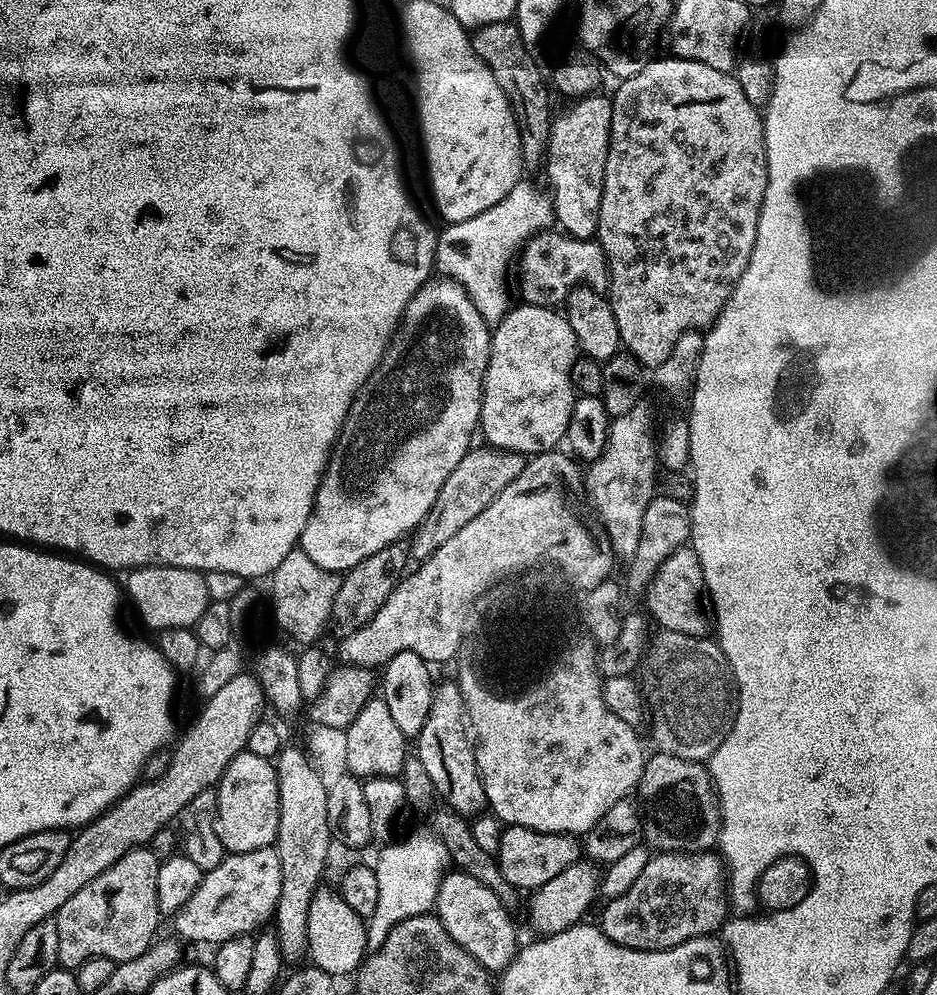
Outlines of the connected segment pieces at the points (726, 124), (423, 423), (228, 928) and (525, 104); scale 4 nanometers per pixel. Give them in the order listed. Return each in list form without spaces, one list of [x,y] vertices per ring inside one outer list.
[[[667,58],[668,60],[649,59],[648,63],[642,66],[642,70],[638,70],[638,74],[634,74],[630,78],[619,81],[616,96],[611,97],[612,102],[612,121],[610,122],[610,142],[608,143],[608,153],[606,154],[606,166],[604,167],[604,185],[602,186],[602,200],[600,202],[600,213],[598,214],[598,222],[596,223],[595,239],[598,241],[601,250],[604,252],[604,258],[608,263],[608,290],[606,293],[609,305],[613,308],[614,319],[618,324],[618,334],[620,335],[621,345],[626,349],[627,355],[633,356],[639,364],[644,365],[645,369],[655,370],[662,366],[662,362],[666,362],[666,358],[670,358],[671,350],[678,338],[684,331],[690,329],[703,329],[705,326],[711,325],[716,315],[724,308],[724,303],[728,301],[728,296],[732,292],[732,286],[736,279],[744,273],[744,267],[748,264],[748,259],[752,253],[752,243],[756,237],[756,227],[758,226],[758,214],[766,182],[768,181],[768,168],[764,165],[764,123],[761,113],[758,111],[757,105],[752,104],[746,94],[742,94],[742,86],[738,86],[735,75],[723,72],[722,70],[713,70],[710,66],[706,66],[702,62],[694,62],[693,60],[678,60],[675,58]]]
[[[430,280],[414,294],[414,298],[407,304],[401,324],[380,360],[380,365],[372,371],[370,378],[360,387],[356,397],[352,399],[350,410],[346,414],[344,424],[340,427],[340,436],[328,457],[328,464],[324,468],[324,477],[314,498],[314,506],[310,518],[300,535],[298,548],[314,562],[315,566],[324,571],[343,574],[358,566],[366,558],[378,554],[378,550],[389,548],[391,544],[399,544],[409,534],[415,532],[416,527],[426,518],[430,506],[434,506],[434,498],[438,498],[438,490],[446,483],[446,478],[454,471],[454,466],[462,462],[462,458],[473,447],[472,435],[477,435],[480,427],[480,403],[484,389],[484,375],[486,366],[490,362],[490,342],[492,340],[491,327],[485,322],[478,310],[475,309],[469,296],[456,283],[445,280]]]
[[[275,847],[225,855],[224,860],[218,862],[218,866],[214,866],[214,870],[204,873],[198,890],[194,890],[193,896],[171,917],[172,928],[177,932],[173,933],[181,941],[189,940],[192,944],[212,944],[211,946],[218,946],[235,936],[255,933],[262,926],[259,924],[273,917],[281,890],[282,862],[279,861]]]
[[[512,20],[484,24],[471,33],[470,39],[478,58],[490,70],[490,74],[494,74],[494,82],[502,86],[502,94],[506,94],[510,102],[520,131],[520,146],[525,161],[539,161],[548,147],[548,131],[552,129],[554,114],[552,110],[548,110],[550,88],[546,83],[545,73],[544,76],[540,73],[540,68],[532,57],[535,55],[520,40],[520,32]]]

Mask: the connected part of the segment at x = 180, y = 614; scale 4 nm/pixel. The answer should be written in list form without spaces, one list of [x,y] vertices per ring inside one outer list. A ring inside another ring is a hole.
[[[146,566],[145,568],[133,568],[127,573],[128,576],[128,592],[126,588],[126,596],[132,599],[132,604],[136,607],[136,612],[140,615],[140,620],[148,628],[156,628],[157,633],[165,632],[171,628],[192,628],[198,622],[198,618],[202,618],[202,610],[206,610],[206,606],[210,603],[208,591],[206,590],[206,582],[204,581],[204,573],[196,572],[192,568],[179,568],[178,566]]]

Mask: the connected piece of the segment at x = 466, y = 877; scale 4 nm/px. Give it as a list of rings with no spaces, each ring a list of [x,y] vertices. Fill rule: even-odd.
[[[445,871],[436,888],[434,914],[446,926],[446,934],[475,958],[489,973],[499,974],[516,957],[516,924],[504,909],[505,901],[469,872]]]

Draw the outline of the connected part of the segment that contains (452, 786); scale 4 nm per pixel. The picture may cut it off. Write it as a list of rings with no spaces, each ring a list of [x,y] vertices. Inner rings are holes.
[[[437,683],[433,687],[430,718],[426,718],[426,726],[422,726],[414,744],[417,744],[417,748],[414,748],[415,755],[420,756],[427,773],[430,774],[435,795],[440,795],[444,799],[441,801],[447,807],[465,818],[475,817],[485,811],[488,799],[476,765],[474,740],[466,723],[464,695],[459,683]]]

